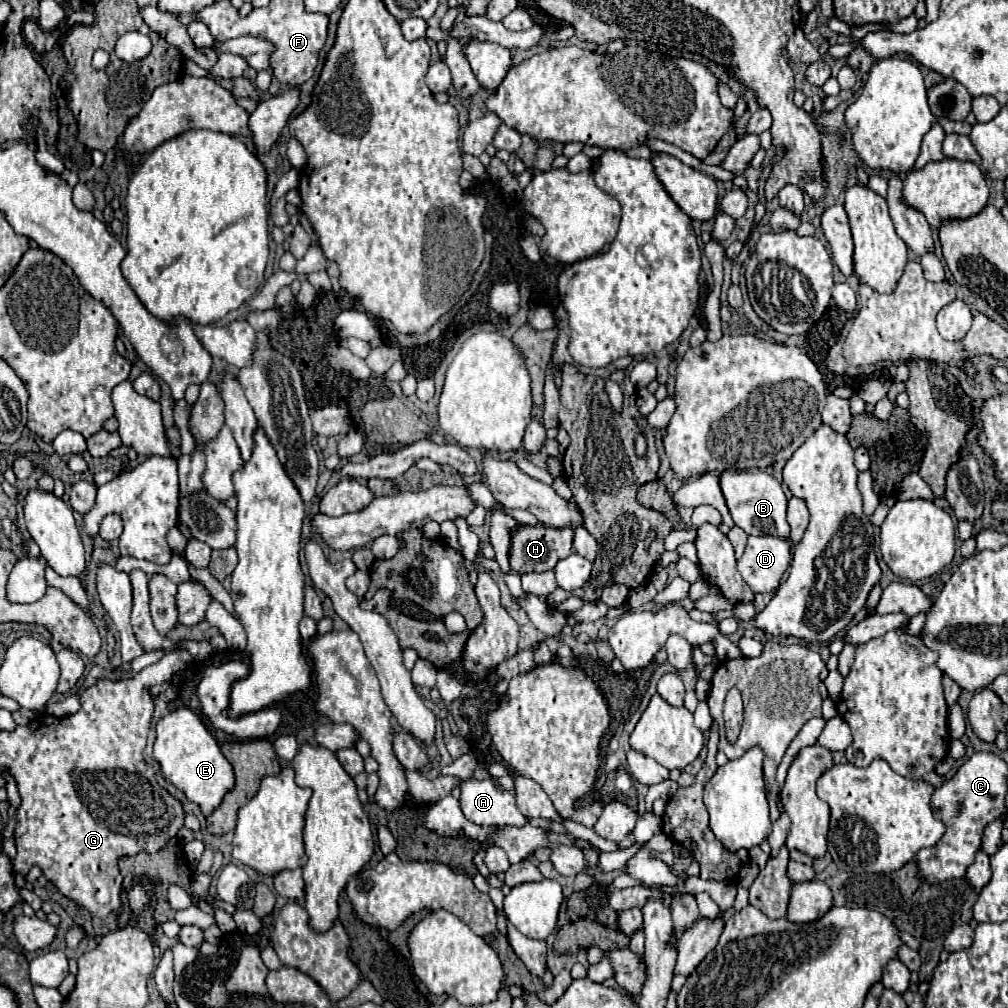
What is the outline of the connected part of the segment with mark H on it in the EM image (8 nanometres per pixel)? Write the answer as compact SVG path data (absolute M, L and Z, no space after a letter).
M517 526L513 528L511 544L511 570L517 574L553 570L561 558L571 554L573 530L571 528L545 528L545 526Z

